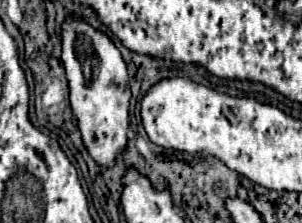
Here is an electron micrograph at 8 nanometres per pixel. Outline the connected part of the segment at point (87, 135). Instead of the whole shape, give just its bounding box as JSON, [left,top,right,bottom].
[62,18,132,168]

